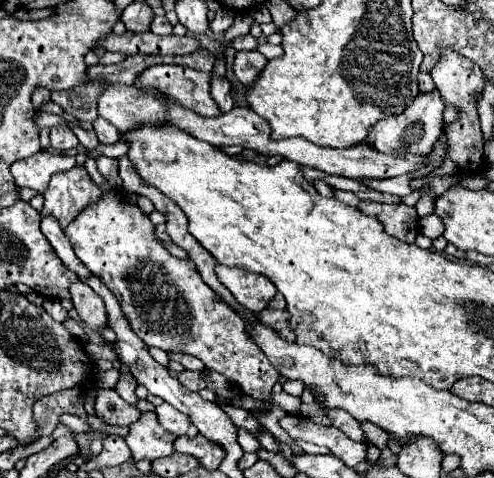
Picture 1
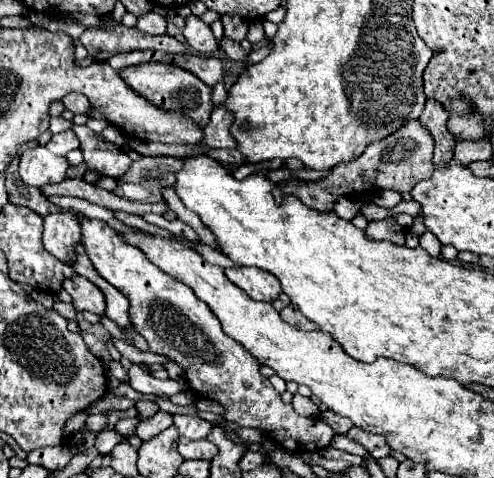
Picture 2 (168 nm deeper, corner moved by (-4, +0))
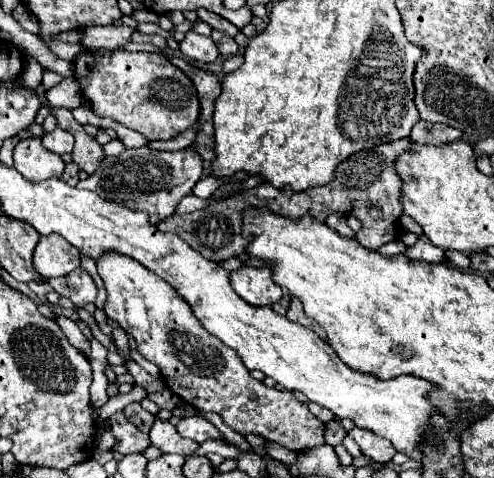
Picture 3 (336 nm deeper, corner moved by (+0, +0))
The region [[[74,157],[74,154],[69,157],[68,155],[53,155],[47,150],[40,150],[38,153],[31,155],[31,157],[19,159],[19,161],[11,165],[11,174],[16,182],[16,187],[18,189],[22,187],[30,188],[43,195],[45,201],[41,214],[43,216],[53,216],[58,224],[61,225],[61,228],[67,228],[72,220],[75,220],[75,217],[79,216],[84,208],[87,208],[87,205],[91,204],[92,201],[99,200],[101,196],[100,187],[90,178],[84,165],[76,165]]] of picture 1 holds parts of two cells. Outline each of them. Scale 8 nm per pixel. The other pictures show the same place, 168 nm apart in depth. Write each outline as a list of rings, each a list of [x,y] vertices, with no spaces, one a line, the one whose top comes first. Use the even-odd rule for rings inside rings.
[[[40,150],[31,157],[19,159],[11,165],[16,187],[30,188],[43,195],[48,189],[52,174],[70,169],[76,164],[74,157],[74,154],[69,157]]]
[[[73,165],[67,171],[52,174],[48,189],[43,193],[44,207],[41,210],[43,216],[53,216],[61,228],[67,228],[76,216],[83,212],[92,201],[99,200],[101,196],[100,187],[88,175],[84,165]]]

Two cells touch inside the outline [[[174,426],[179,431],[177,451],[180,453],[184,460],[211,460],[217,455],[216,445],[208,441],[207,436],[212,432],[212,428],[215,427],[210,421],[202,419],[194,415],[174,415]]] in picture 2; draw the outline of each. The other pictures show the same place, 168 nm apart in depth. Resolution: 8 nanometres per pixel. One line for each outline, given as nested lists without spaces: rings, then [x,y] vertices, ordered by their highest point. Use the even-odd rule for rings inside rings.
[[[174,415],[174,426],[179,431],[179,436],[188,438],[188,440],[205,439],[215,427],[210,421],[194,415]]]
[[[178,436],[177,451],[184,460],[211,460],[217,455],[216,445],[208,438],[188,440]]]

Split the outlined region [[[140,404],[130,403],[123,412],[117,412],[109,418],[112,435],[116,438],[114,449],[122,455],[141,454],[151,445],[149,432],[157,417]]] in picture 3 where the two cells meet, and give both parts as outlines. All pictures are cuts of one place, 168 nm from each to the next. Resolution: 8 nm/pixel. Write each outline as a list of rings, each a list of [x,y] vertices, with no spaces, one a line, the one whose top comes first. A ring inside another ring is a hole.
[[[135,402],[127,405],[127,407],[123,410],[124,416],[126,416],[126,419],[128,419],[130,423],[134,424],[135,427],[138,427],[140,431],[149,434],[157,417],[153,412],[143,409],[140,404],[141,403],[139,402]]]
[[[117,412],[109,418],[112,435],[116,438],[114,449],[122,455],[139,453],[151,445],[149,434],[146,434],[130,423],[124,412]]]

